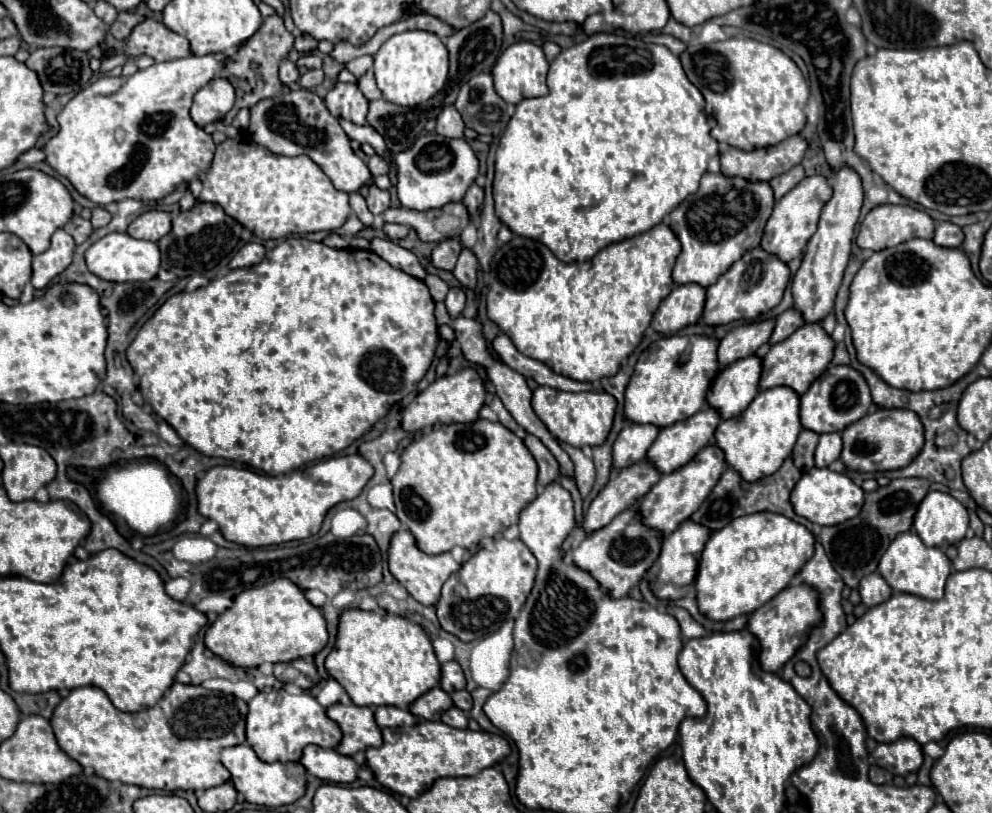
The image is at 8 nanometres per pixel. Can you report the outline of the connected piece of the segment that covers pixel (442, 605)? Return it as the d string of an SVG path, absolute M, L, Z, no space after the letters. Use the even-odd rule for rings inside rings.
M495 538L495 550L481 548L471 556L457 574L453 574L437 602L437 618L443 630L455 634L463 642L473 642L491 632L497 632L503 622L515 620L525 604L537 572L537 560L521 540ZM463 586L463 594L457 590Z

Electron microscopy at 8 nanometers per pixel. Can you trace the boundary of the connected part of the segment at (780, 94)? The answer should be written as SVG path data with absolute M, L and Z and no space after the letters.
M729 38L723 42L689 42L679 56L687 78L699 88L707 102L707 112L717 120L711 136L717 142L741 150L769 148L799 134L805 126L805 104L809 84L797 64L779 48L753 38Z

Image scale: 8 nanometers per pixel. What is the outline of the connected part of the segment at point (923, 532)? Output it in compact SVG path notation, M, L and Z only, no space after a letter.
M929 492L913 520L913 528L927 546L945 550L959 544L969 528L969 514L965 506L945 492Z

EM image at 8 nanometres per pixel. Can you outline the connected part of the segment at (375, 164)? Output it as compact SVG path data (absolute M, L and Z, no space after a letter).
M373 154L369 158L367 166L369 166L369 170L371 170L373 176L379 176L379 174L387 174L389 172L389 162L383 156L379 156L379 154Z

